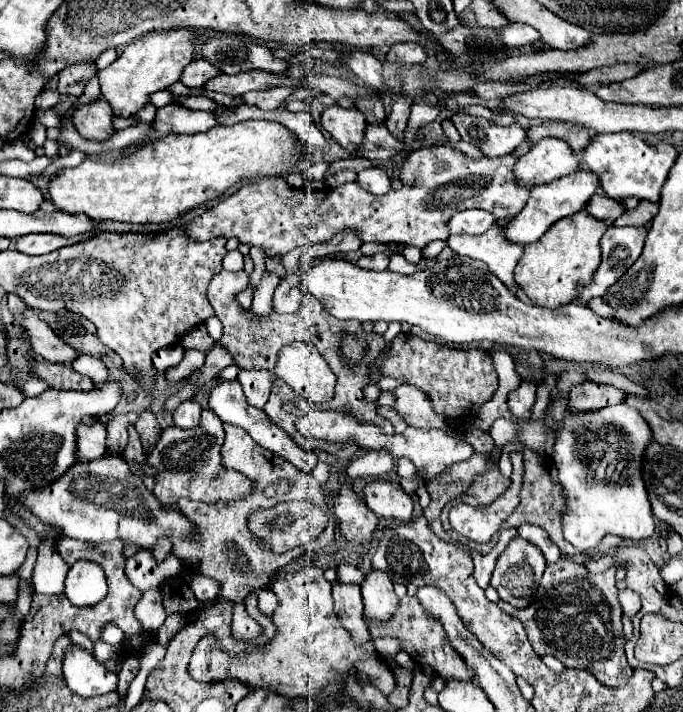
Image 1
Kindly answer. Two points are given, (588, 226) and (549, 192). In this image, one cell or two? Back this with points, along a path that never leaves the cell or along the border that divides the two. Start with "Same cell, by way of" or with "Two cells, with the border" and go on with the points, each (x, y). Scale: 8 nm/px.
Two cells, with the border (523, 246), (535, 243), (538, 239), (543, 238), (554, 223), (586, 210)

